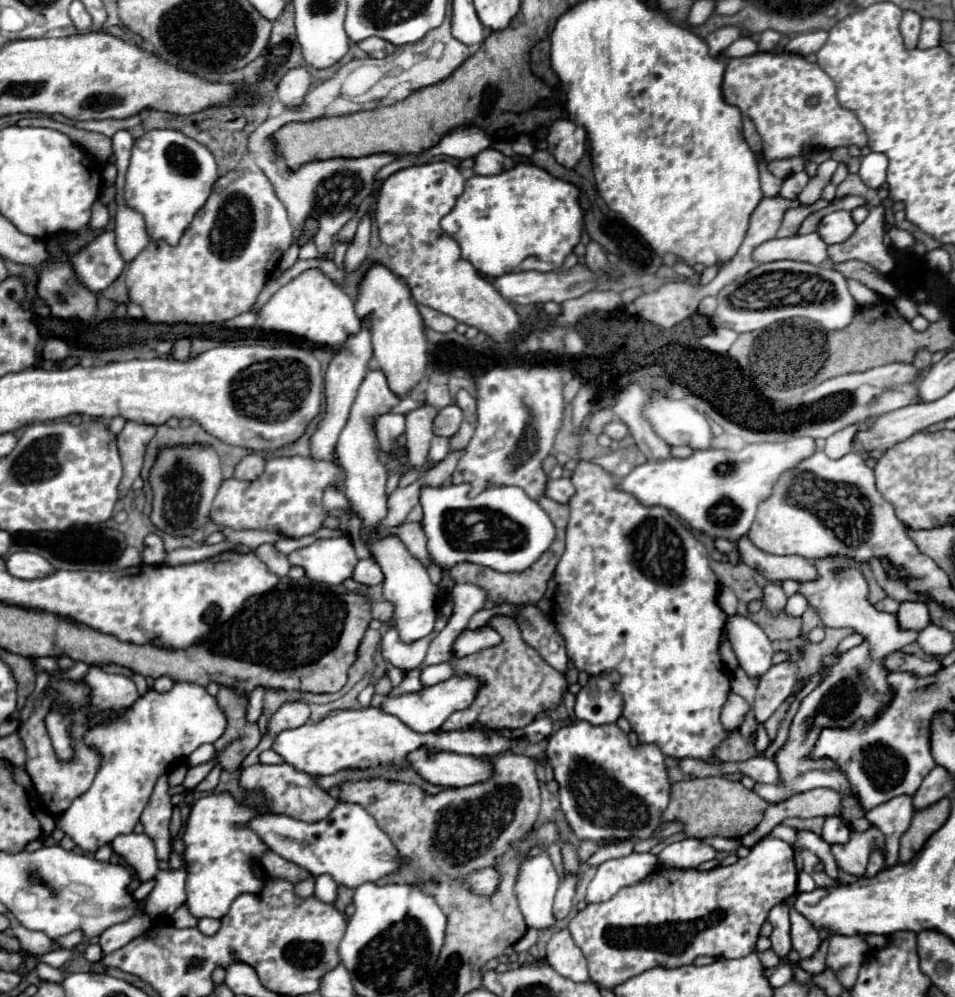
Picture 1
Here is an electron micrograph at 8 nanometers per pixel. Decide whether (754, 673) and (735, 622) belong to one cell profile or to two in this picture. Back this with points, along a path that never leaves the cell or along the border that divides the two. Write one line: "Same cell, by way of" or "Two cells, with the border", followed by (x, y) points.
Same cell, by way of (746, 648)

